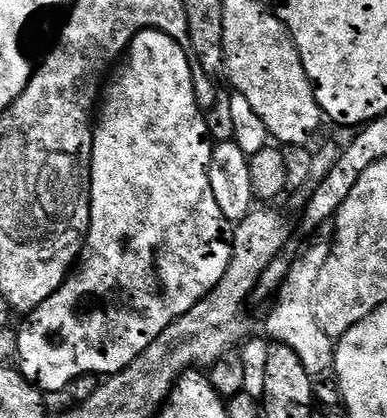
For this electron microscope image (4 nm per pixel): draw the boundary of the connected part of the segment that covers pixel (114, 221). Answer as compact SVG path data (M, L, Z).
M153 29L141 31L126 48L117 67L113 72L113 75L115 74L114 80L112 80L112 75L105 88L104 98L100 103L100 114L97 116L96 126L93 128L94 144L92 145L92 161L90 162L90 227L86 230L86 241L82 244L82 254L72 273L67 275L60 285L60 289L56 289L44 302L33 308L27 314L30 316L27 317L26 324L22 328L19 326L16 331L17 370L21 371L22 376L43 393L62 391L73 379L78 379L81 375L107 377L124 370L128 365L132 365L133 359L144 353L145 347L150 345L152 341L156 341L156 337L160 336L164 329L168 329L182 314L188 313L193 306L209 295L210 291L222 282L230 264L232 243L228 238L228 222L224 213L221 212L220 205L217 204L212 186L209 185L209 161L213 153L212 140L206 130L206 115L199 104L198 94L194 88L194 68L187 48L183 44L177 43L172 37L168 37L168 33L163 31Z

